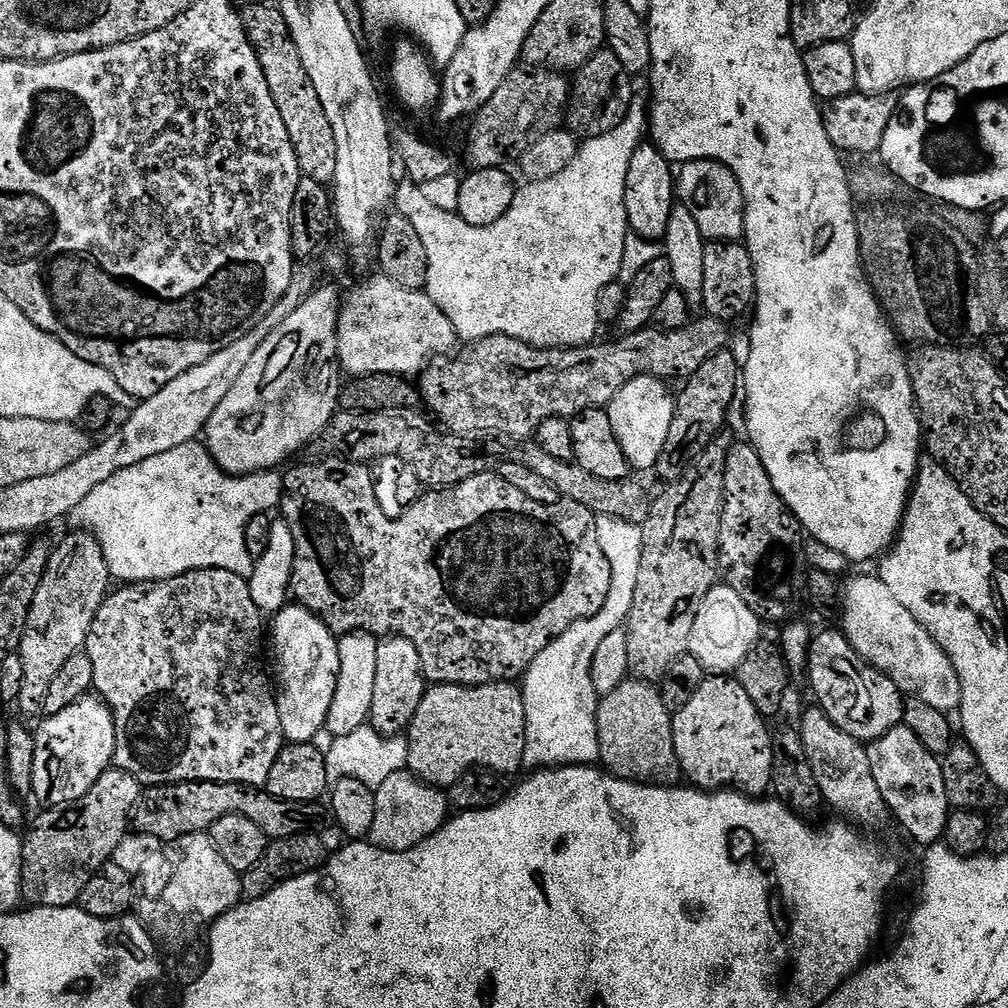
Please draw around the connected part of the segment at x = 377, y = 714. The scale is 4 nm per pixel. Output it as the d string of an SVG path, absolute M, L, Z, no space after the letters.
M395 634L381 639L376 645L376 669L374 670L374 696L372 698L372 714L370 717L371 727L384 736L398 736L407 729L418 708L418 702L424 697L426 681L420 667L418 650L406 638Z

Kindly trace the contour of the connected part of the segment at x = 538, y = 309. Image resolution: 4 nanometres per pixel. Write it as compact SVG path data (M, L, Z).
M633 95L632 99L628 101L624 117L609 132L598 134L598 138L583 141L577 147L570 166L566 166L566 170L554 174L554 178L539 180L537 184L525 183L523 186L517 187L516 197L510 206L510 210L506 210L506 214L502 214L502 218L498 218L492 224L487 224L481 228L470 226L465 220L461 220L455 211L448 209L447 212L446 209L439 208L432 200L400 200L397 202L397 210L404 215L401 217L411 226L414 234L418 234L420 239L422 264L424 260L425 266L428 267L424 272L423 291L434 302L434 306L438 306L438 310L442 310L442 314L454 326L457 337L461 341L475 342L485 340L491 336L505 336L511 340L528 344L531 348L558 348L563 350L566 348L582 348L597 339L596 307L600 304L600 291L619 274L620 263L624 260L624 243L627 242L628 236L630 237L628 219L624 209L624 186L630 158L645 139L646 129L650 124L650 116L646 111L649 104L650 100L647 95Z

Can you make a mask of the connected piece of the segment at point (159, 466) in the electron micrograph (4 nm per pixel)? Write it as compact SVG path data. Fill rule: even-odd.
M195 439L165 453L146 458L144 462L139 462L136 466L129 466L126 470L120 470L113 477L107 479L106 482L102 482L100 486L95 486L94 490L91 490L90 494L87 495L86 500L79 506L79 527L87 530L95 538L97 546L100 547L100 553L104 556L104 566L108 570L109 577L115 578L117 576L120 582L131 582L133 585L140 586L145 582L169 580L199 568L224 568L228 572L235 572L237 576L244 578L251 573L254 567L254 556L248 553L248 548L244 545L244 527L255 516L260 516L263 512L270 511L271 508L273 511L279 505L283 493L284 478L279 471L253 472L247 476L231 475L217 464L215 458L212 457L212 453L208 450L207 443Z

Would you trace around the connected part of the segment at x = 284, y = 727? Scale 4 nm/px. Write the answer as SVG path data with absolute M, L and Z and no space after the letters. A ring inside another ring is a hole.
M285 606L275 613L272 624L272 648L276 651L276 684L274 680L274 695L276 697L276 718L280 721L280 731L288 744L306 744L315 741L316 735L321 731L325 731L328 721L328 710L330 702L334 698L334 690L336 689L336 673L340 670L340 649L338 647L337 637L328 627L321 622L313 612L309 612L307 608L299 606Z

